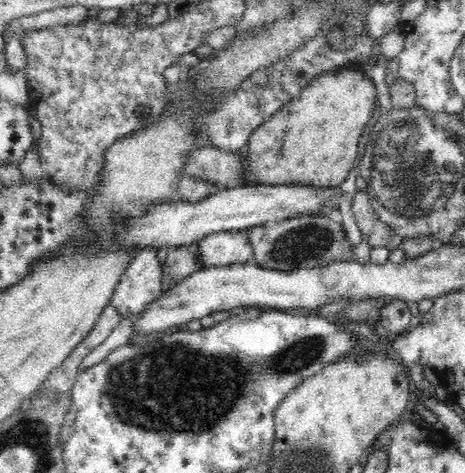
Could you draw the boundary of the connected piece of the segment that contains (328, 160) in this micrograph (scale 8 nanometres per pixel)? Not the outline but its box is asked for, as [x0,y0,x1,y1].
[237,68,376,187]

